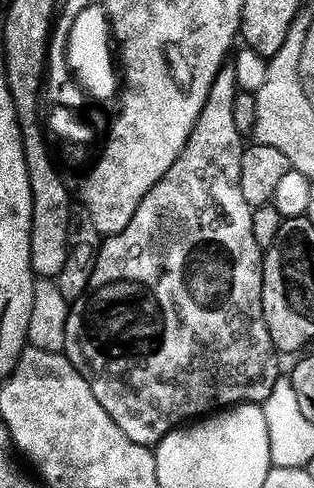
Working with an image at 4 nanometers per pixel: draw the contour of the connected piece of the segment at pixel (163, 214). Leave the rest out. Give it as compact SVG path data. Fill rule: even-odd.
M225 64L217 72L213 84L209 88L209 96L205 96L205 104L173 164L169 164L169 172L145 192L141 204L137 204L137 212L133 212L133 220L121 228L121 232L108 234L100 241L97 264L93 268L93 276L89 276L89 284L85 292L76 302L70 303L65 320L65 344L62 353L72 362L73 368L84 378L92 389L105 412L113 418L125 436L139 445L154 448L166 434L192 420L198 420L212 412L224 408L234 408L241 402L262 403L273 392L273 384L281 377L279 370L280 355L269 336L269 328L263 315L263 256L264 251L253 240L252 207L241 192L241 156L245 149L245 138L237 132L237 124L233 117L233 100L240 93L239 78L231 64Z

